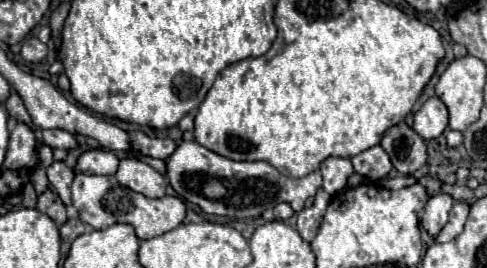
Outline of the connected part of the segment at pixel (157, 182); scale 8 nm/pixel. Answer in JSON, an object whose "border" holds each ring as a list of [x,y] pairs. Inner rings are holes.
{"border":[[[122,158],[114,178],[122,186],[148,198],[162,198],[166,194],[166,178],[138,158]]]}

